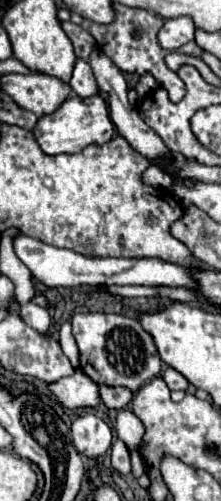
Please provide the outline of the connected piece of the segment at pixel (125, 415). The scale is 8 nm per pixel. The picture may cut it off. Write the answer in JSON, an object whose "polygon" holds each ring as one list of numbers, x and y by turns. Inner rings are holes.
{"polygon":[[119,410,115,414,115,432,117,438,123,440,129,450,141,450,145,426,131,410]]}

